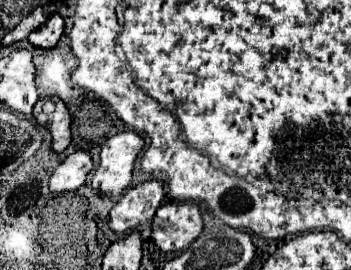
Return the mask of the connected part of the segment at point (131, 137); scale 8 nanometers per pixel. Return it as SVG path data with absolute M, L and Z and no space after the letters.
M132 130L108 138L100 152L100 166L92 178L92 188L98 194L120 196L132 182L134 162L142 148L144 138Z

